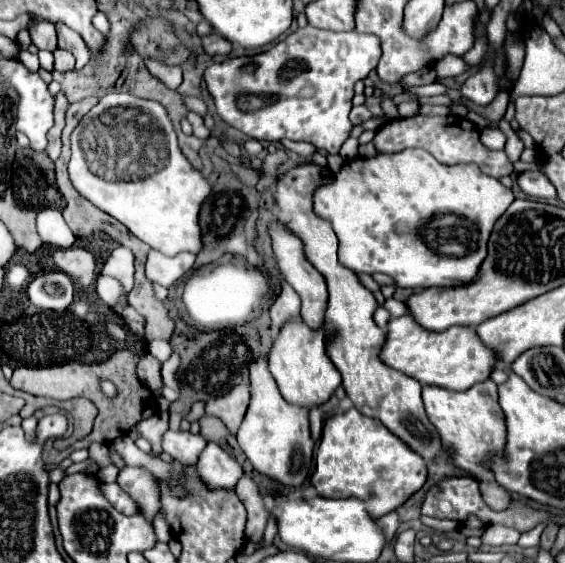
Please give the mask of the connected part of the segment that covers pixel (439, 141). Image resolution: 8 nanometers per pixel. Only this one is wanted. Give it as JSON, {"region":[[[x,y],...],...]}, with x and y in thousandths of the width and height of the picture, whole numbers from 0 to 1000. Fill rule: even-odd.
{"region":[[[735,204],[724,211],[699,211],[685,215],[664,240],[660,254],[674,272],[703,272],[724,261],[742,261],[759,268],[770,282],[777,282],[788,293],[809,293],[809,290],[844,290],[851,304],[862,311],[883,318],[890,311],[908,307],[908,290],[897,282],[894,268],[869,268],[848,250],[848,229],[827,215],[823,208],[791,204],[791,208],[749,208]]]}

